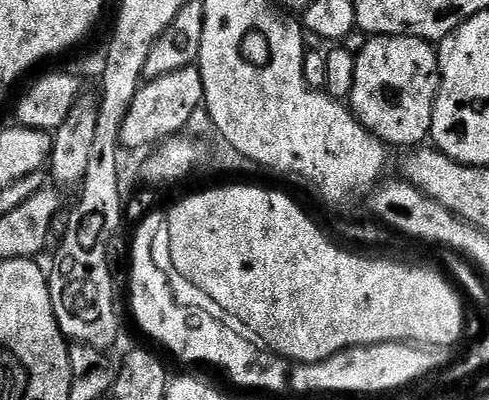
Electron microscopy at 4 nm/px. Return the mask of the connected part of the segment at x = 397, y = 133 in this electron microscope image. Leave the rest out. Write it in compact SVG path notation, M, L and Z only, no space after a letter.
M379 35L370 38L355 65L355 89L347 100L357 122L362 123L376 139L393 147L413 149L430 138L437 90L441 88L441 70L437 64L437 47L432 42L410 35Z

